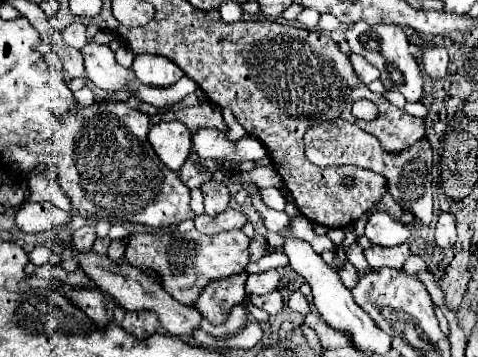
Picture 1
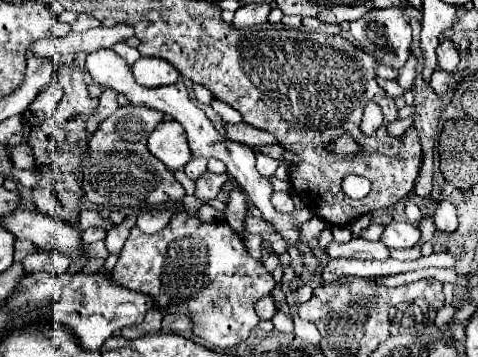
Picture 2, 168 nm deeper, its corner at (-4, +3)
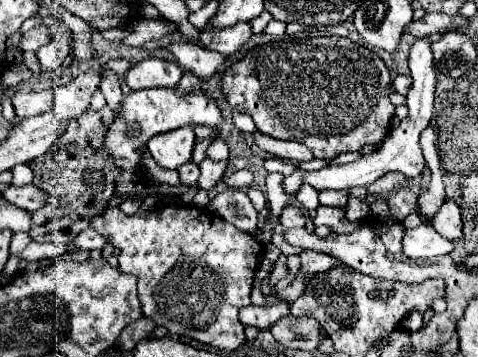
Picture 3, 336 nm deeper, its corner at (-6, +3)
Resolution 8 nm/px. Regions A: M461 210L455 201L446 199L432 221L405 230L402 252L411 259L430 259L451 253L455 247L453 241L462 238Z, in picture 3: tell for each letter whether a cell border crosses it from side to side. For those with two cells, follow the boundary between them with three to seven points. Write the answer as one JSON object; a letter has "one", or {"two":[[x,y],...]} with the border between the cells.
{"A":{"two":[[430,222],[440,234],[452,241]]}}

